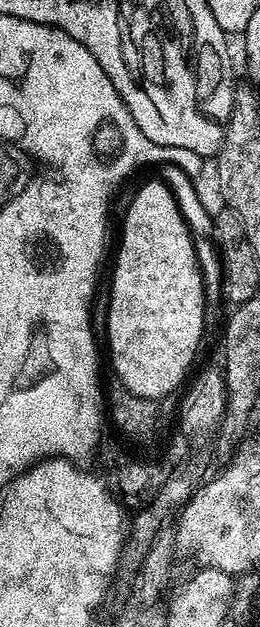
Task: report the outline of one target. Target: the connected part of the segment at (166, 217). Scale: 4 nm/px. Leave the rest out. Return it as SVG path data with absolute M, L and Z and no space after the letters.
M157 180L143 185L125 212L121 245L117 248L113 281L109 284L109 317L105 320L105 328L109 331L109 356L117 371L114 372L116 379L125 384L127 390L152 400L172 397L172 392L186 383L201 336L206 335L205 287L197 261L195 236L179 210L173 191L168 184Z

